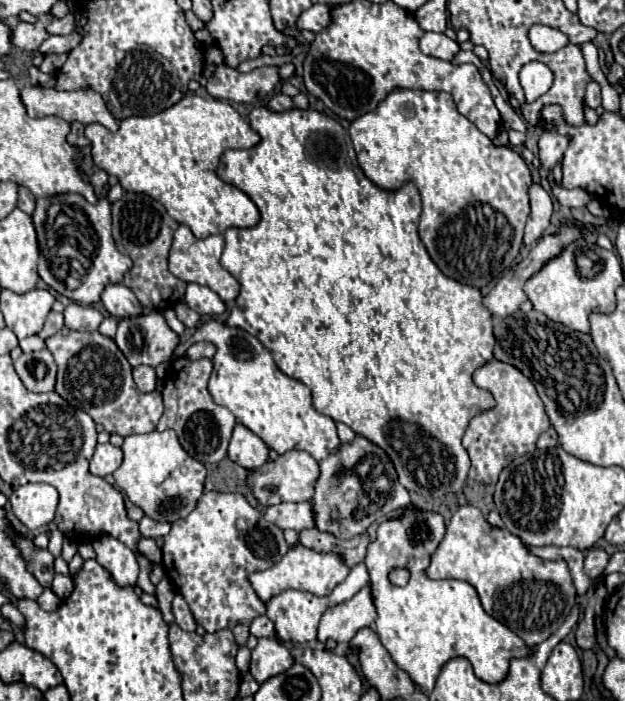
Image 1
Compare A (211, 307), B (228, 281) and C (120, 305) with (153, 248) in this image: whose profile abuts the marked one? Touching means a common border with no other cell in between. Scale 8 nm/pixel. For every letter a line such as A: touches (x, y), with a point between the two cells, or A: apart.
A: touches (184, 291)
B: touches (168, 259)
C: touches (133, 294)

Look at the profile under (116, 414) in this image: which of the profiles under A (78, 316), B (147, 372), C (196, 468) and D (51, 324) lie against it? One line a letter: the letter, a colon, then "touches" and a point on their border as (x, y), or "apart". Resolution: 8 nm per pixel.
A: touches (80, 330)
B: touches (137, 385)
C: touches (139, 433)
D: touches (55, 332)

